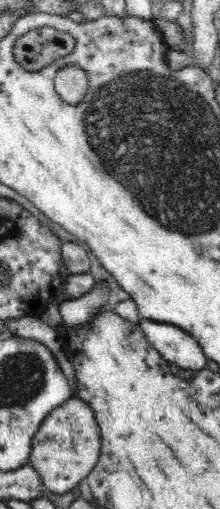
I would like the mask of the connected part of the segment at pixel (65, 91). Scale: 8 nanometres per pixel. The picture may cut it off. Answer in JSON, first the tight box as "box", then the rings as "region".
{"box":[55,67,89,105],"region":[[[64,67],[56,73],[55,89],[69,105],[80,104],[89,89],[88,79],[82,68]]]}

